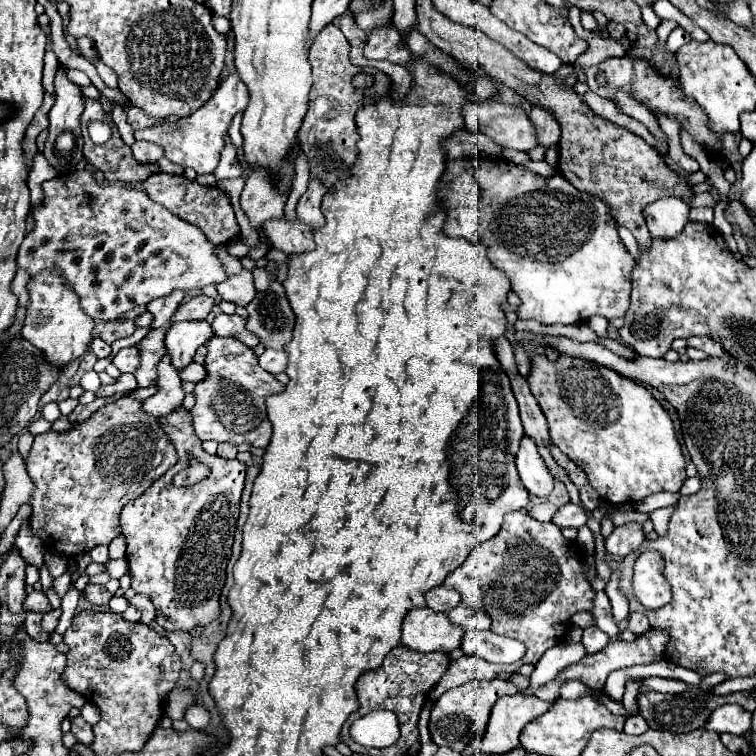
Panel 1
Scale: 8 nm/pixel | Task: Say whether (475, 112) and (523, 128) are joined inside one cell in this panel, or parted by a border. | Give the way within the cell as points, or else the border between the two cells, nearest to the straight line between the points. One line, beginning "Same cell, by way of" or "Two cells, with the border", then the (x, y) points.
Same cell, by way of (475, 111)

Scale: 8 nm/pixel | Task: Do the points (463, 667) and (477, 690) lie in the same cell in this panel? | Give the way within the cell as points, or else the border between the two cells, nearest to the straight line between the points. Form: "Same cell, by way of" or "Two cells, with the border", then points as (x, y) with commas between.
Two cells, with the border (431, 703), (438, 701), (447, 691), (459, 687), (459, 685), (463, 685), (467, 681), (491, 681), (491, 679), (497, 678)

